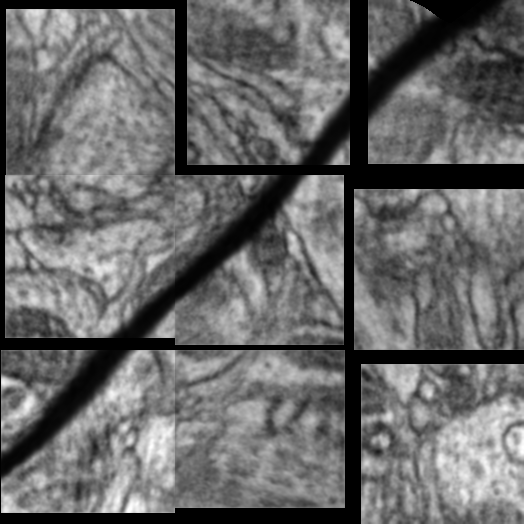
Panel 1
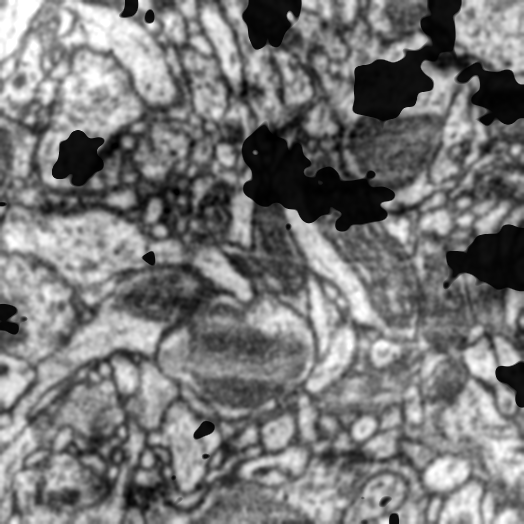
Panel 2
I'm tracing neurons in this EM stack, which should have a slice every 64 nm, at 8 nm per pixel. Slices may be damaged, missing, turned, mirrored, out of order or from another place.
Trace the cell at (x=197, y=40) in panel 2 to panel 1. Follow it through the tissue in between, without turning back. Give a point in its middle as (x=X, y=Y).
(x=231, y=103)

